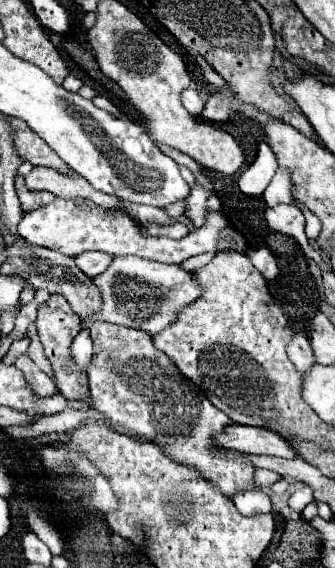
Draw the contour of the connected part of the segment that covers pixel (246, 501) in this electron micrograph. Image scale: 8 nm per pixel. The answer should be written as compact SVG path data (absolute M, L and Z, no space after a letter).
M243 491L233 497L233 503L241 515L269 513L269 497L261 491Z

